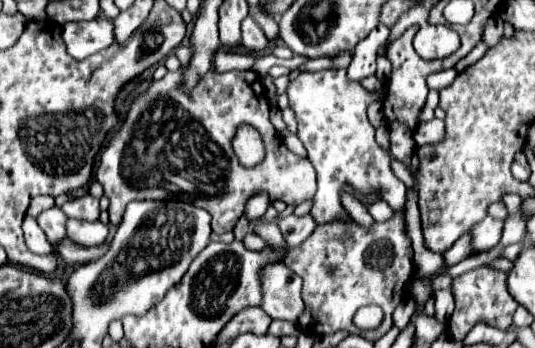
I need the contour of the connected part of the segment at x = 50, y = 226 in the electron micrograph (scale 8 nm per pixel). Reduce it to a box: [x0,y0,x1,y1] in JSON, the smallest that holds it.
[38,207,68,245]

